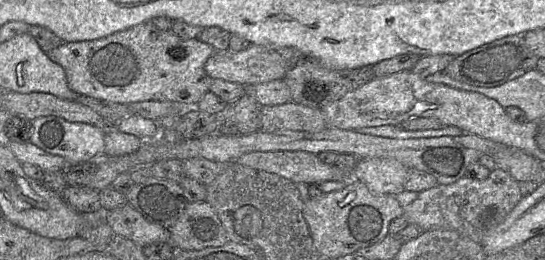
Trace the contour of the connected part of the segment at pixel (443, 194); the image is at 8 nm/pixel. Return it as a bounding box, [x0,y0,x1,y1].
[403,168,523,244]

